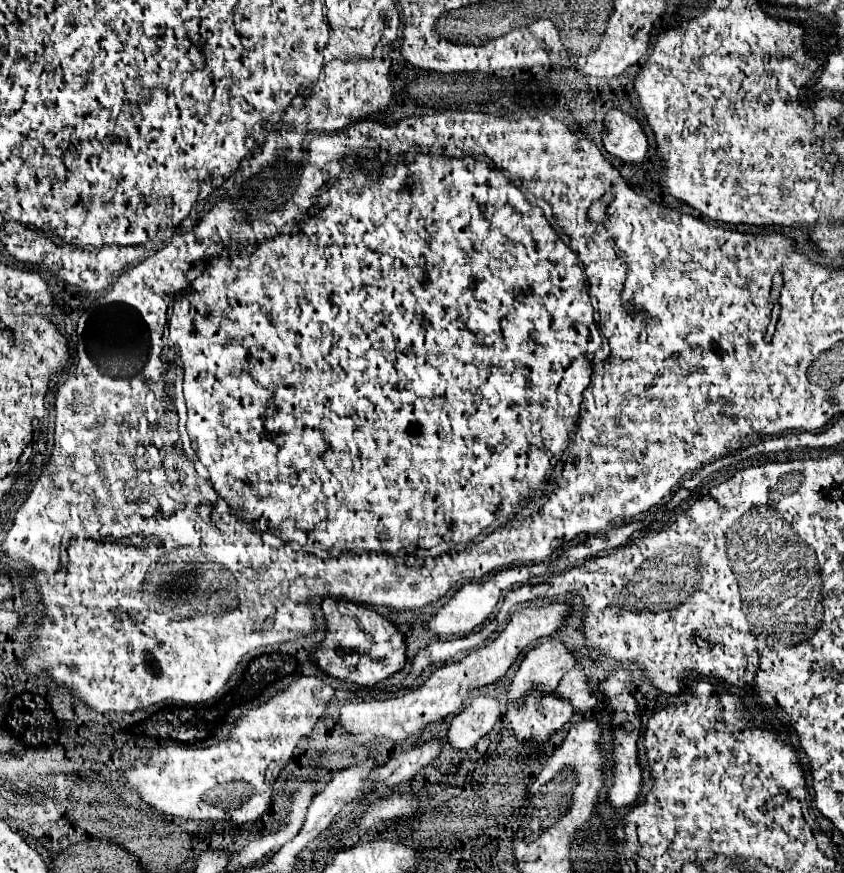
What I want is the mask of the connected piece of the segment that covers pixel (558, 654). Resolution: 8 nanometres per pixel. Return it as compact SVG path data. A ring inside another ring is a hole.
M549 638L531 648L507 692L509 702L521 702L523 694L535 686L541 690L555 690L563 674L579 662L577 654L569 650L561 640Z

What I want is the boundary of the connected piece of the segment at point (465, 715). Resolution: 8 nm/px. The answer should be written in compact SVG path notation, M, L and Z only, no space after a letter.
M477 694L469 700L469 704L453 718L451 728L447 732L447 740L457 750L469 750L473 744L485 736L495 722L501 718L499 700L493 696Z

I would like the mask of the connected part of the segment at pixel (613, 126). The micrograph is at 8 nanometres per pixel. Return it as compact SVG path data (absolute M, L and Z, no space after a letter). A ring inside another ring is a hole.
M611 110L605 116L605 130L603 146L611 156L625 164L641 164L645 160L649 144L635 118L621 110Z

